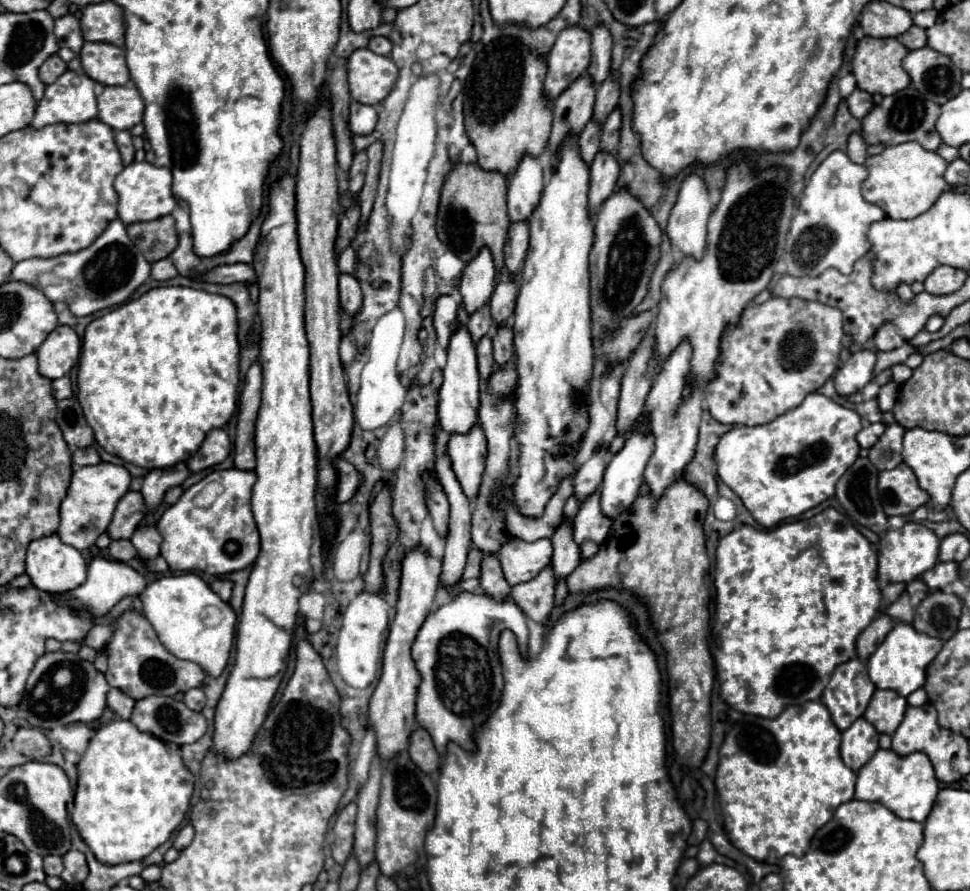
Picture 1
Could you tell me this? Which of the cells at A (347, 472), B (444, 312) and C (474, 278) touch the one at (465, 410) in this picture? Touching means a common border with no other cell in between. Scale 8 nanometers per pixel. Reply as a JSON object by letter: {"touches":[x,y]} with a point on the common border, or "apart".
{"A":"apart","B":{"touches":[456,329]},"C":{"touches":[465,310]}}

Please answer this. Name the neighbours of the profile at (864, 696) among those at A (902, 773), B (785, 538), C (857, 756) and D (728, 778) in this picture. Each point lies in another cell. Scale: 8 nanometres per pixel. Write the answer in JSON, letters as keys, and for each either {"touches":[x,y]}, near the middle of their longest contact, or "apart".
{"A":"apart","B":{"touches":[832,673]},"C":{"touches":[852,723]},"D":{"touches":[830,715]}}

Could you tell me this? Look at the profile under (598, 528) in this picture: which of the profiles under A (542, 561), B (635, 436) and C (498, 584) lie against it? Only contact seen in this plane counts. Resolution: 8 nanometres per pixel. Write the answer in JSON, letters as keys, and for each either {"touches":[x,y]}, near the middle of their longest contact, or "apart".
{"A":"apart","B":{"touches":[600,507]},"C":"apart"}

